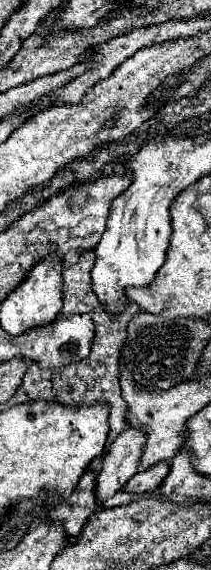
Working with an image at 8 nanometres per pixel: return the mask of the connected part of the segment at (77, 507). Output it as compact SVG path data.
M88 469L80 477L72 495L62 503L54 505L54 511L50 511L50 519L64 521L66 533L70 537L76 537L82 531L88 517L100 509L98 497L96 497L96 477L98 473L94 469Z

